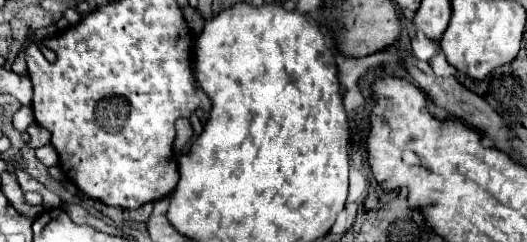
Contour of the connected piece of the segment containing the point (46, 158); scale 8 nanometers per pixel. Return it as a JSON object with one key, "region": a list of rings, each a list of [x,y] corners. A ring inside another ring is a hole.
{"region":[[[50,143],[36,149],[35,154],[38,160],[47,167],[55,166],[58,164],[58,153]]]}

